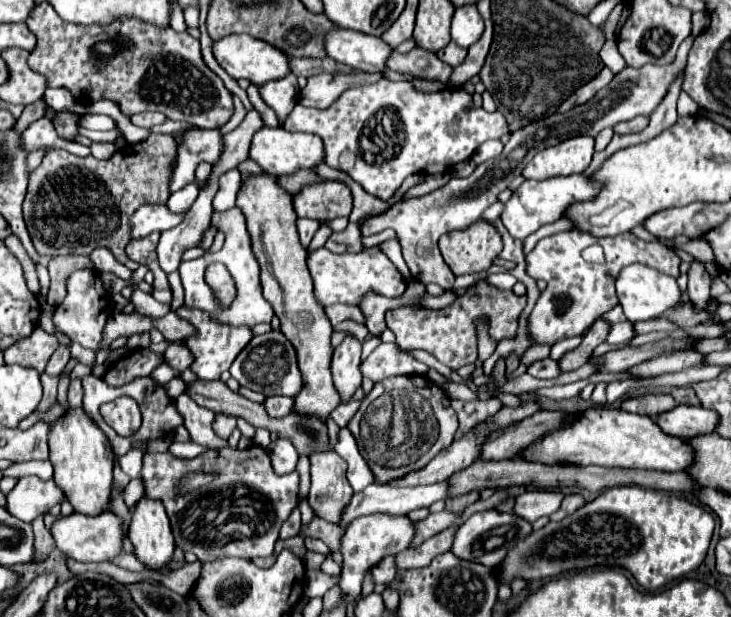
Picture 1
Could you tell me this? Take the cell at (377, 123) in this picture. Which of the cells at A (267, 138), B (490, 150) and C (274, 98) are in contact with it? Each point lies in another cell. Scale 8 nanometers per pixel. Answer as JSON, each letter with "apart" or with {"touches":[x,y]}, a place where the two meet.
{"A":{"touches":[309,133]},"B":{"touches":[482,143]},"C":{"touches":[288,113]}}

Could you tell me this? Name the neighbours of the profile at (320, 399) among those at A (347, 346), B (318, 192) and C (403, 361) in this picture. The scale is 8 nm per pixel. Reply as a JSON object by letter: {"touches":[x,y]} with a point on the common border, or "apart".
{"A":{"touches":[332,377]},"B":{"touches":[294,209]},"C":"apart"}

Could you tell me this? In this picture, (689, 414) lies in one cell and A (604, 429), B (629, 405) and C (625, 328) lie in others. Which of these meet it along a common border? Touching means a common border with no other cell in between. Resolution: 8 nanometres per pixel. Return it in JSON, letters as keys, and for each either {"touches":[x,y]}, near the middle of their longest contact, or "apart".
{"A":{"touches":[667,433]},"B":{"touches":[666,411]},"C":"apart"}

